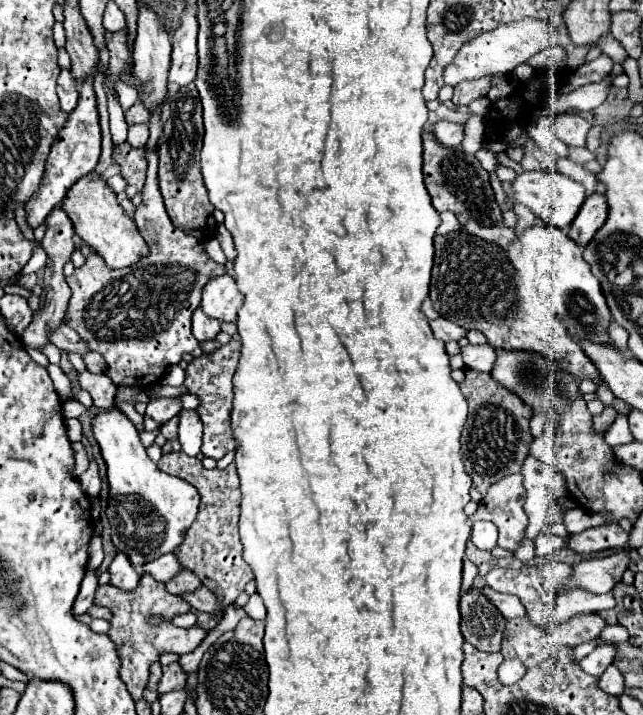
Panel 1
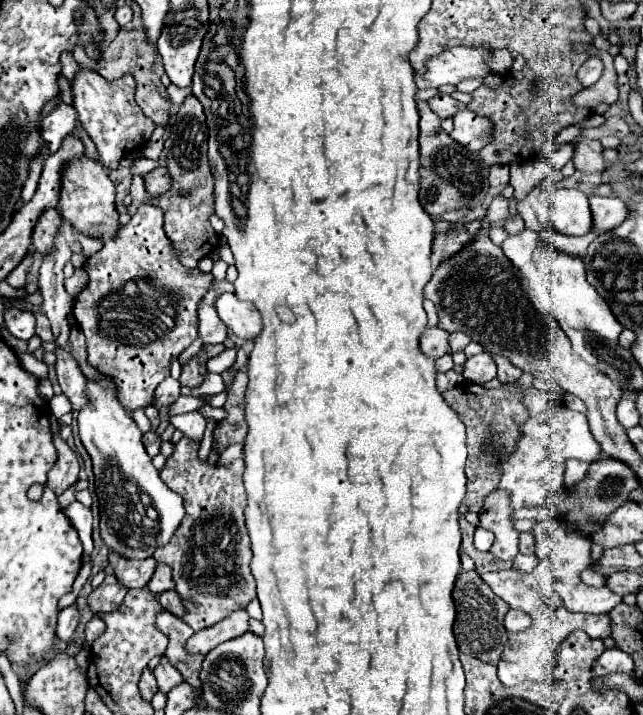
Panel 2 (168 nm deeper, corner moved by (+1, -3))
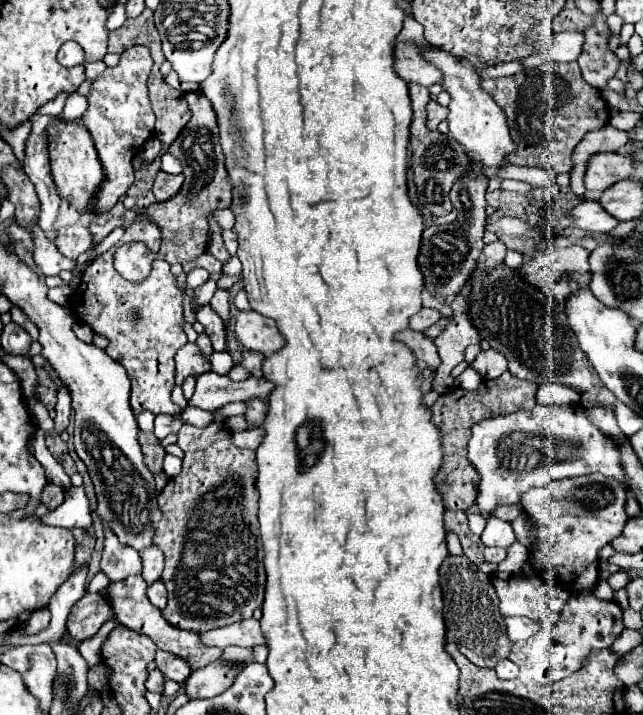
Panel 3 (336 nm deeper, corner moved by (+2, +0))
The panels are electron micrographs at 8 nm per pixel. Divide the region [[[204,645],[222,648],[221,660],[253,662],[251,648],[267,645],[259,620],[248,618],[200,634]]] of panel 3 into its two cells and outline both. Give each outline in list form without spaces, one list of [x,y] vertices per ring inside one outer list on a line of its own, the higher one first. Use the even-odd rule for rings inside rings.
[[[248,618],[200,634],[204,645],[225,649],[230,646],[254,648],[267,645],[259,620]]]
[[[230,646],[223,649],[221,660],[233,662],[253,662],[253,652],[251,648],[241,648]]]

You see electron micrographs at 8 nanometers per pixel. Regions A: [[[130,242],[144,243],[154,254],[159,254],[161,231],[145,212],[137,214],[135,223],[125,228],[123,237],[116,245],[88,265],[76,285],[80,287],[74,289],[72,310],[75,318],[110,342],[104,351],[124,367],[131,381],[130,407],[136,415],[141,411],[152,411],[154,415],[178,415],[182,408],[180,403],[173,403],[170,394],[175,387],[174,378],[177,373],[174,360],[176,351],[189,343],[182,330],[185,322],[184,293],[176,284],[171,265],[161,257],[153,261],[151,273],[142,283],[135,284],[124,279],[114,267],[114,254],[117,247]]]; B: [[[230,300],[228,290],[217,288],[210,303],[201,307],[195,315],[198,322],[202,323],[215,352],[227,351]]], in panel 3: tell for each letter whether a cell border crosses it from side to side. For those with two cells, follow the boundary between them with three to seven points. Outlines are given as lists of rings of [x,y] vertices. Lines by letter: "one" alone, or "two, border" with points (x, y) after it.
A: one
B: two, border (209, 304), (218, 317), (227, 329)

